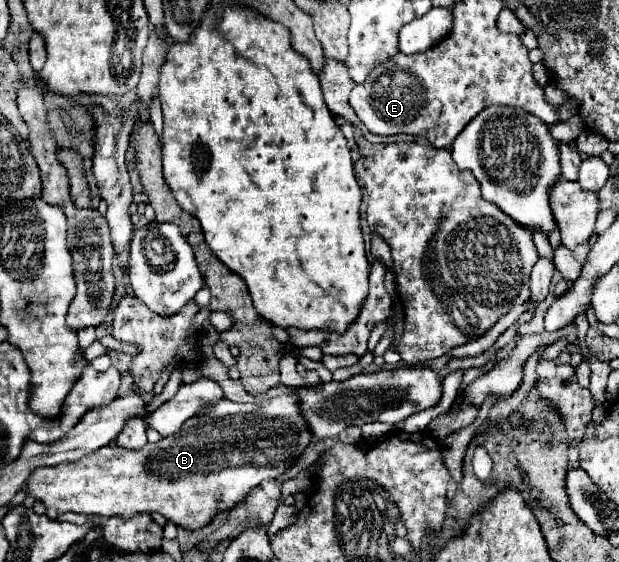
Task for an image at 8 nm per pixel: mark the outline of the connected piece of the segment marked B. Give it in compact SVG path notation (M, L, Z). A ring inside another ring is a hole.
M293 395L245 405L221 399L207 415L191 417L177 435L159 443L147 443L137 451L107 445L77 463L35 469L23 491L41 501L51 519L67 511L125 519L137 513L161 513L175 525L195 531L209 525L217 513L231 511L265 479L285 473L311 439Z

